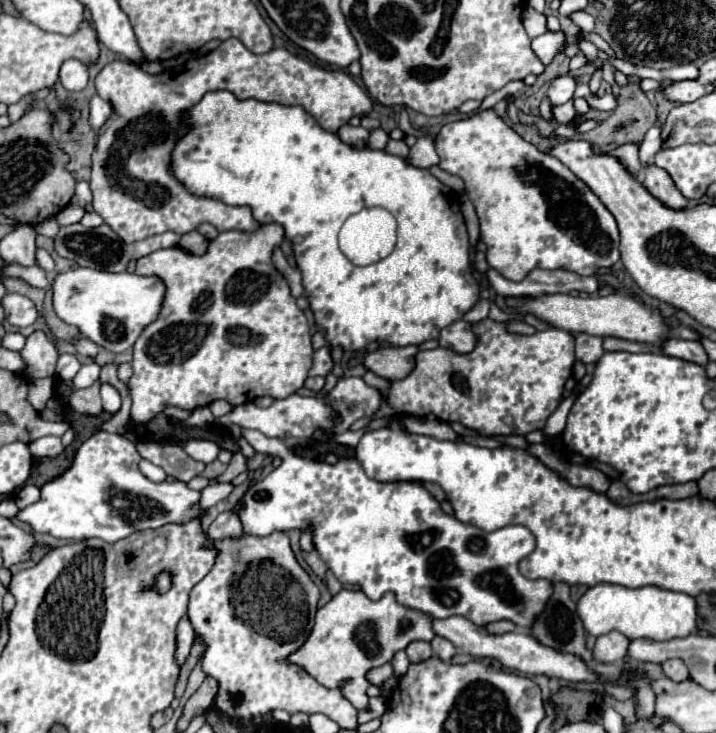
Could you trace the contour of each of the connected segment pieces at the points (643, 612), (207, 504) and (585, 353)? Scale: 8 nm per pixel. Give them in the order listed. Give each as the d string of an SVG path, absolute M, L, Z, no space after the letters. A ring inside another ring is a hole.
M595 584L577 602L577 614L587 634L601 636L611 630L625 634L629 640L671 640L683 638L695 632L697 622L697 600L683 592L671 592L657 586L625 588L619 584Z
M209 484L207 488L203 488L203 490L201 490L201 494L203 494L203 498L201 498L203 510L207 510L207 508L211 508L213 504L217 504L219 500L227 498L227 494L229 494L231 490L233 490L231 484Z
M577 334L577 360L581 360L583 364L593 364L595 358L599 358L599 354L603 354L601 348L601 338L599 336L589 336L589 334Z

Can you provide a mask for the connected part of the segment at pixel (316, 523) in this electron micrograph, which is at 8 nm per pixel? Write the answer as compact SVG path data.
M245 430L243 436L257 452L281 458L281 466L245 494L245 508L239 516L247 534L267 536L275 530L311 530L319 558L341 584L359 586L371 600L379 600L385 592L395 592L403 606L427 612L433 618L459 614L469 616L477 626L509 620L517 628L529 630L545 610L553 584L549 580L529 580L519 572L519 562L535 550L535 536L525 526L485 532L445 514L441 504L419 482L377 482L365 476L357 458L341 458L337 464L327 464L291 454L279 438L267 438L257 430Z

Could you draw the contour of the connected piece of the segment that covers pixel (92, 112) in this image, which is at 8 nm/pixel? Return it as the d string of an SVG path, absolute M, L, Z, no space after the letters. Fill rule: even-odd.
M93 96L91 102L89 102L89 124L91 124L91 128L99 130L107 122L109 116L111 116L109 102L105 102L99 96Z

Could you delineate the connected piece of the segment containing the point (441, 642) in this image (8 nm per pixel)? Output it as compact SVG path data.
M435 636L433 640L431 640L431 648L433 648L433 654L437 656L437 658L441 658L443 662L449 662L453 656L455 656L455 646L449 642L449 640L445 640L445 638L441 638L441 636Z

